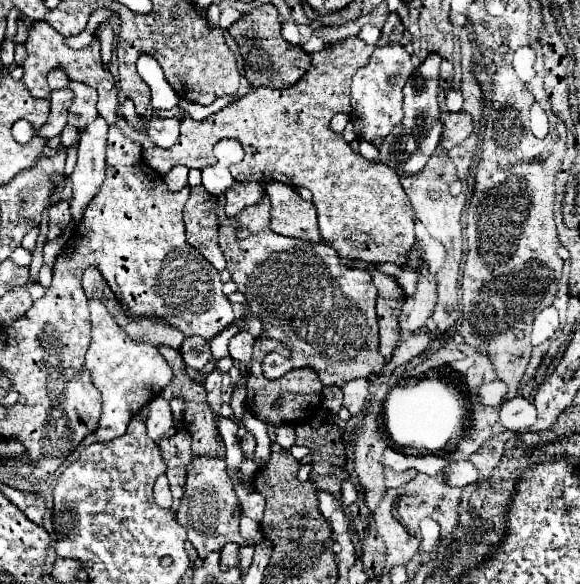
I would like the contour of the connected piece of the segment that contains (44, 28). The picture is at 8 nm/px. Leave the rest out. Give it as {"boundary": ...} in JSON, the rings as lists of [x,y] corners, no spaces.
{"boundary":[[[45,21],[35,22],[35,28],[29,30],[29,40],[25,42],[27,46],[27,58],[23,62],[23,84],[27,86],[27,90],[31,90],[31,96],[35,98],[49,98],[51,90],[47,86],[47,72],[53,68],[61,68],[71,80],[79,80],[89,84],[91,88],[97,90],[99,100],[97,100],[97,110],[99,114],[107,120],[107,124],[115,124],[119,118],[119,96],[115,90],[115,80],[111,76],[111,72],[103,70],[101,66],[101,54],[99,54],[99,40],[93,38],[93,42],[83,48],[83,50],[71,50],[63,44],[63,36],[59,36],[59,32],[55,32],[51,26]]]}

